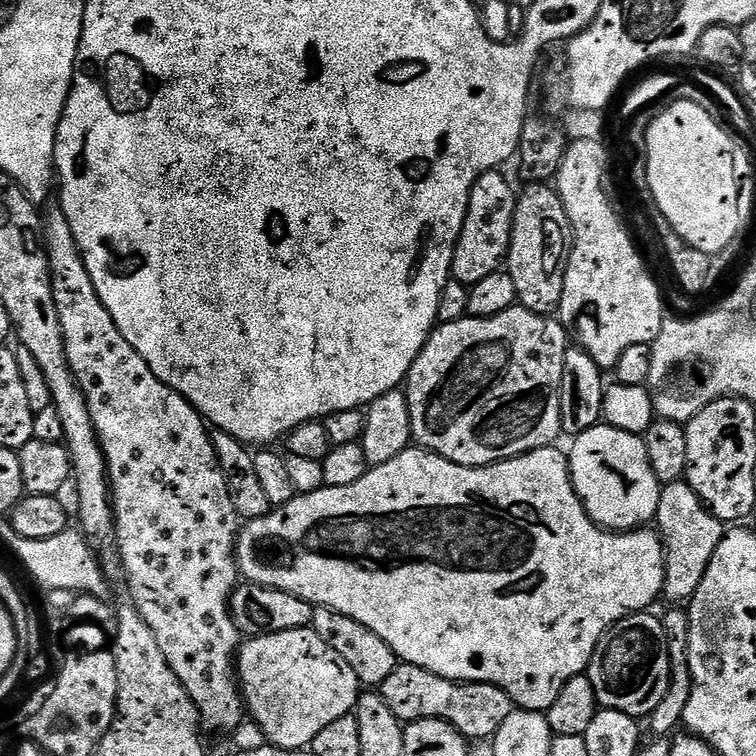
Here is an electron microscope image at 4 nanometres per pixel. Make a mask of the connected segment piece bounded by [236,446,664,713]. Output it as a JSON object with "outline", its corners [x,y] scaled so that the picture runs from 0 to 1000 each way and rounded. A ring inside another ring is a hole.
{"outline":[[[541,590],[536,598],[526,601],[526,606],[516,606],[516,611],[505,611],[504,614],[488,618],[487,623],[481,626],[481,630],[474,632],[474,638],[468,638],[468,643],[447,643],[446,646],[430,643],[422,646],[418,651],[398,651],[384,664],[361,671],[360,676],[353,677],[347,685],[327,689],[327,692],[316,700],[312,710],[312,749],[316,761],[329,772],[345,772],[347,775],[361,778],[362,780],[378,780],[394,791],[410,795],[415,802],[440,804],[452,812],[458,812],[463,817],[468,817],[468,823],[479,823],[479,828],[495,833],[495,839],[500,839],[500,844],[505,844],[505,849],[511,849],[511,854],[516,854],[516,860],[521,860],[525,874],[546,878],[548,881],[558,881],[558,886],[569,886],[569,892],[579,892],[591,899],[618,902],[622,905],[652,905],[664,911],[664,914],[676,923],[679,933],[681,933],[684,938],[696,942],[724,943],[725,937],[733,934],[733,923],[738,923],[738,918],[743,918],[743,907],[749,907],[749,902],[754,902],[754,897],[770,894],[776,890],[778,877],[783,873],[786,860],[791,854],[794,845],[804,837],[806,831],[816,825],[820,820],[827,820],[829,815],[840,815],[844,810],[861,806],[864,803],[861,799],[865,798],[868,792],[870,795],[874,792],[878,780],[877,713],[862,701],[806,704],[783,689],[783,687],[778,684],[778,676],[772,673],[772,665],[767,663],[757,642],[757,630],[751,624],[751,604],[745,597],[741,599],[738,594],[739,591],[735,590],[709,593],[704,598],[697,598],[689,603],[681,603],[673,608],[661,608],[657,614],[644,614],[636,619],[623,619],[622,616],[597,614],[590,606],[585,606],[573,598],[565,598],[562,593]]]}

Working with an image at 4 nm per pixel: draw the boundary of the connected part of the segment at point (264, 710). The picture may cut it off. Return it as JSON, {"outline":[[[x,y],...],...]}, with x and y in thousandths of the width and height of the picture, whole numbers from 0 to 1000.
{"outline":[[[411,829],[399,833],[378,833],[368,839],[352,839],[324,845],[315,864],[315,903],[320,911],[320,926],[333,940],[341,962],[349,967],[356,985],[366,989],[406,991],[429,962],[446,950],[462,946],[470,938],[479,906],[474,892],[463,886],[451,868],[442,865],[426,844]]]}

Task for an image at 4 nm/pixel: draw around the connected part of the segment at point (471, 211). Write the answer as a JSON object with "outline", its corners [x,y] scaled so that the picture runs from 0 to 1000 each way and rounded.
{"outline":[[[652,225],[638,230],[622,251],[616,294],[601,331],[597,364],[597,369],[620,378],[663,358],[664,351],[672,343],[685,254],[684,250],[677,250],[676,241],[664,229],[665,226]]]}

